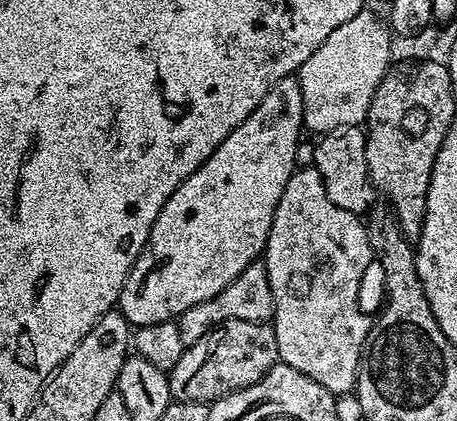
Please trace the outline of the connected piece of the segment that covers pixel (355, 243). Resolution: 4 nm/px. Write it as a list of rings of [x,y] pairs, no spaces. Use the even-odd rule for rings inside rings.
[[[313,165],[298,168],[289,177],[285,193],[281,193],[281,201],[277,201],[267,250],[263,252],[261,262],[267,268],[267,281],[275,302],[273,326],[279,359],[305,373],[305,377],[313,377],[317,385],[336,397],[342,397],[346,391],[354,392],[359,358],[363,355],[363,346],[367,344],[373,322],[372,316],[367,316],[359,308],[363,278],[373,267],[373,248],[366,222],[360,216],[349,213],[349,209],[340,209],[329,201],[321,173],[317,173]]]

